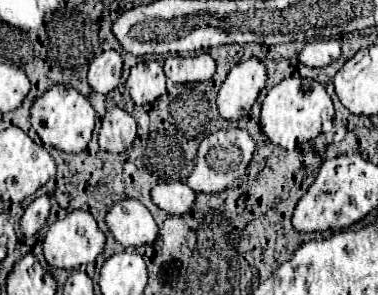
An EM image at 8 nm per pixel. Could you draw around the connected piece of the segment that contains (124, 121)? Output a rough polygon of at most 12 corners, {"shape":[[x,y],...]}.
{"shape":[[114,106],[98,138],[104,152],[122,154],[136,138],[136,120]]}

